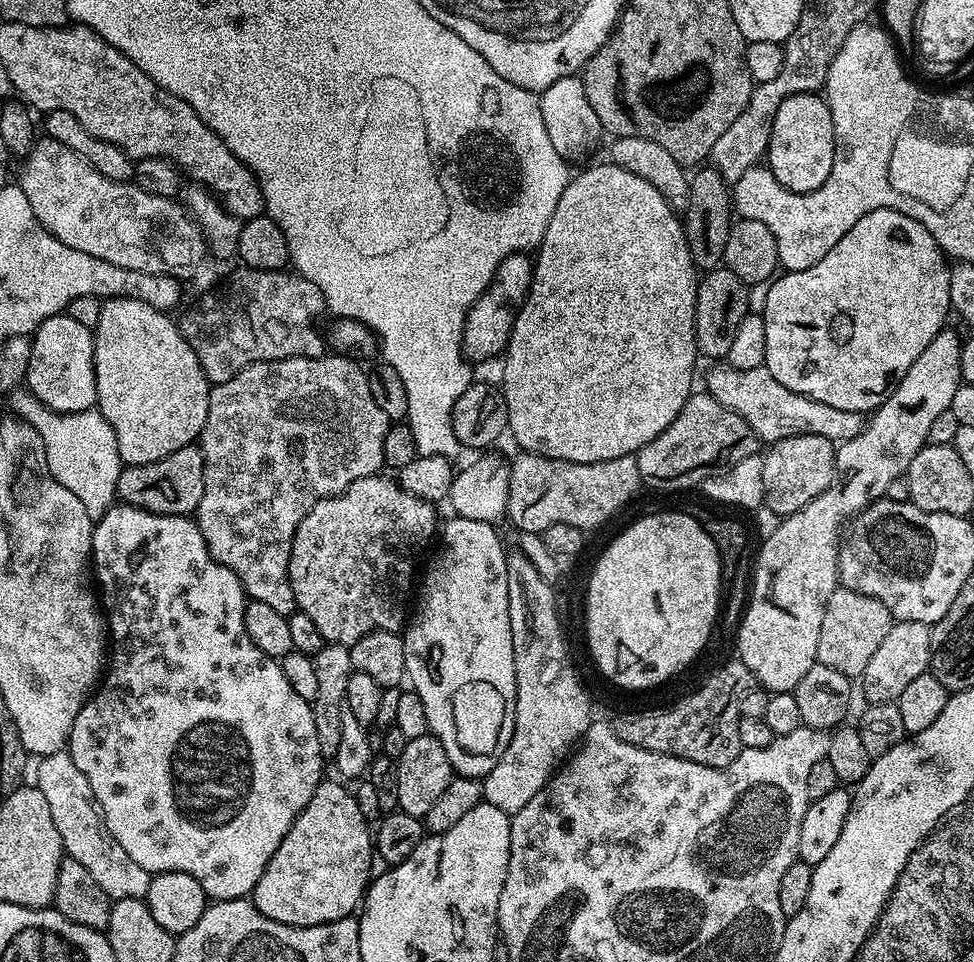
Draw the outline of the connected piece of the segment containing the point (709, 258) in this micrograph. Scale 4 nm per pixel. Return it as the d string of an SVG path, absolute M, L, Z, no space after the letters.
M700 166L693 172L688 181L688 204L682 209L684 237L697 269L711 270L721 267L724 259L726 238L730 238L734 223L734 200L730 195L729 181L722 179L715 168Z

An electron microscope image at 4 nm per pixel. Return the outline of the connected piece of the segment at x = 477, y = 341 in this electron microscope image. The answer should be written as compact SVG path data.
M527 255L508 256L498 266L490 286L480 296L479 302L468 313L468 321L464 324L464 347L484 356L499 357L508 347L508 339L514 326L516 313L524 304L528 287L532 281L533 261Z

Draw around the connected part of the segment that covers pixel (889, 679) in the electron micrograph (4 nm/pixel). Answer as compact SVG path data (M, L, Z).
M896 620L890 626L890 634L878 645L878 650L870 658L866 670L858 677L858 688L864 691L868 704L895 704L896 700L918 678L918 674L930 668L931 627L913 620Z

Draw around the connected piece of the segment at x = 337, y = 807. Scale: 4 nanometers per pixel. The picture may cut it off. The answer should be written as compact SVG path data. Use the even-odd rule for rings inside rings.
M321 779L310 802L306 802L298 818L282 838L278 850L274 850L269 858L266 870L262 870L262 878L258 878L250 894L252 903L261 914L274 922L290 926L318 926L353 915L361 907L373 875L374 836L370 831L370 822L362 818L362 810L358 810L355 795L349 789L347 792L339 779L336 780Z

